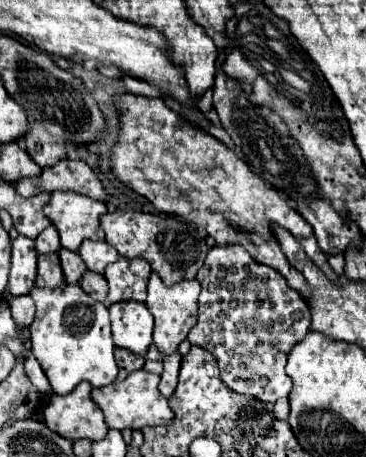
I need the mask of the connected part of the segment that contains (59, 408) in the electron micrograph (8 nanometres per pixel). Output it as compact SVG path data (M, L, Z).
M87 381L79 383L65 397L51 395L43 407L43 421L51 431L71 441L99 441L109 431L101 409L91 399L91 385Z

